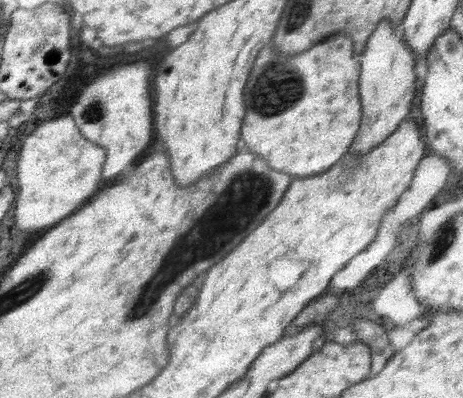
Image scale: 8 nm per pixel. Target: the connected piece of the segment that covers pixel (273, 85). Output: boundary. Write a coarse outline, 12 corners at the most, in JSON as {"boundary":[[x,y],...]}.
{"boundary":[[269,42],[241,147],[293,179],[329,171],[362,122],[361,56]]}

